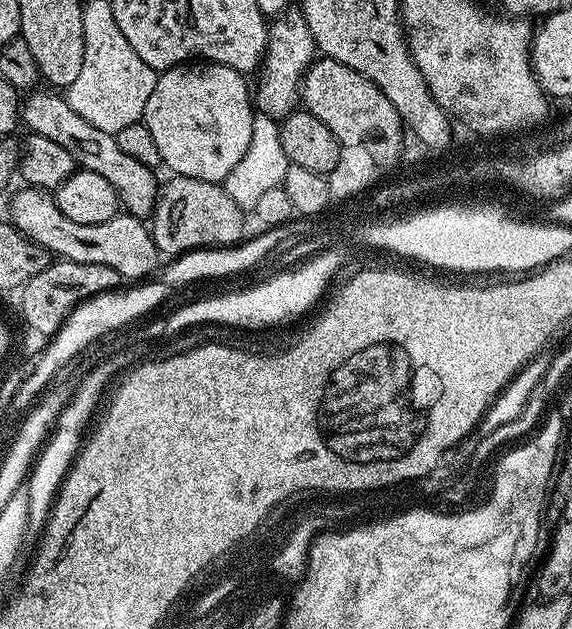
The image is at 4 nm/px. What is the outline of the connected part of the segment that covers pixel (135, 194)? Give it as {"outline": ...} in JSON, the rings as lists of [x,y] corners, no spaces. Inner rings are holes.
{"outline":[[[51,89],[43,90],[32,90],[22,100],[22,126],[24,128],[27,126],[26,130],[30,134],[49,137],[49,141],[57,141],[57,145],[69,149],[69,153],[82,170],[101,173],[101,177],[105,177],[105,181],[109,181],[109,185],[113,185],[113,189],[119,194],[122,210],[126,214],[150,216],[154,212],[155,201],[159,198],[161,190],[160,180],[155,180],[156,172],[126,155],[117,146],[114,135],[105,133],[105,129],[97,129],[94,125],[89,125],[89,121],[85,121],[85,117],[78,115],[73,105],[69,105],[69,101],[62,94]]]}

